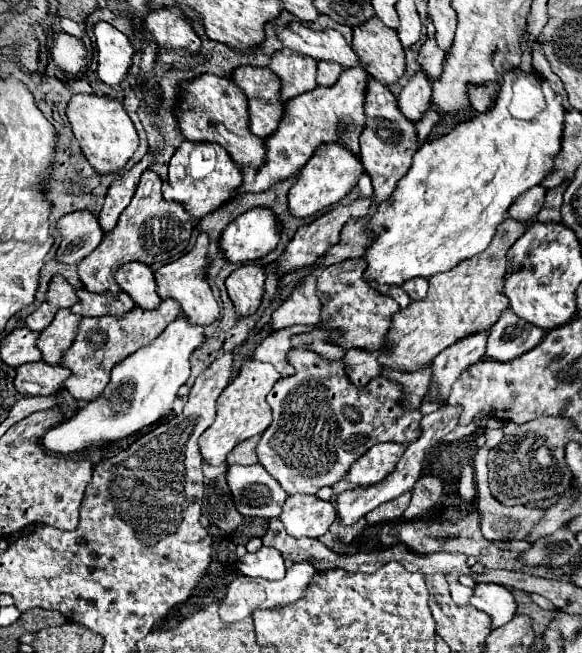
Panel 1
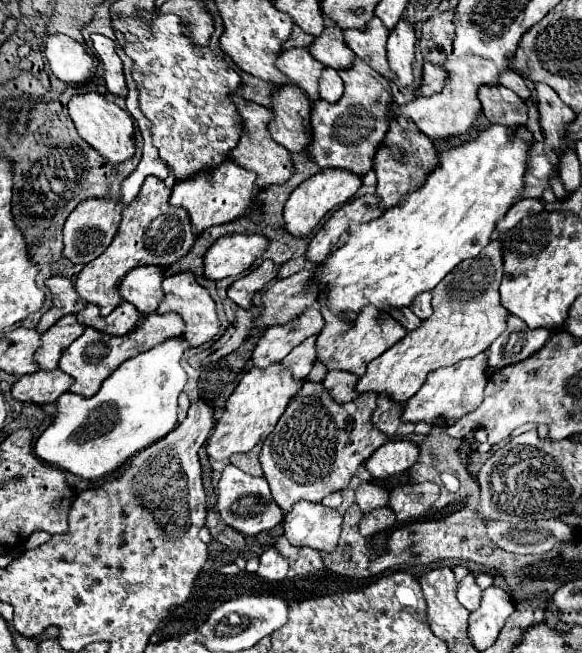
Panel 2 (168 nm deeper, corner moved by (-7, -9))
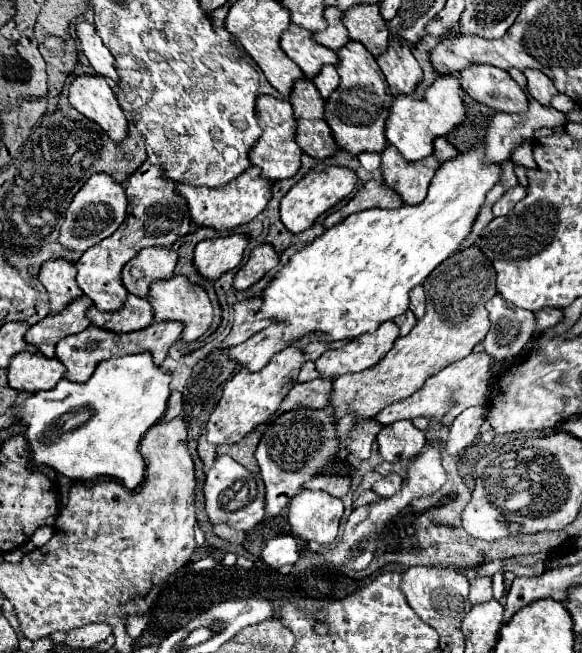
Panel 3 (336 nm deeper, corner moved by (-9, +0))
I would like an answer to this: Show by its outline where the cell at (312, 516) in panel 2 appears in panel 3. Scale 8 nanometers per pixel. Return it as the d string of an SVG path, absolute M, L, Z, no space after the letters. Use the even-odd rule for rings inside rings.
M302 490L296 494L290 504L288 504L288 522L290 530L294 536L310 542L318 542L322 546L330 546L336 540L340 518L344 514L344 504L340 498L332 498L328 492L312 492L312 490Z

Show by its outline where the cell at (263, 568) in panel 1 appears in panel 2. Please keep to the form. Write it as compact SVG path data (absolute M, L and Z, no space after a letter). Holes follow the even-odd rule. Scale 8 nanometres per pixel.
M270 547L260 555L260 569L258 569L260 577L264 577L266 581L282 581L286 573L288 561L278 553L276 547Z

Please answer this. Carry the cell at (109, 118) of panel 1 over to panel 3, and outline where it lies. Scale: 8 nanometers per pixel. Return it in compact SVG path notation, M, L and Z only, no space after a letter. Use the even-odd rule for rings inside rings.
M78 76L68 94L70 104L84 114L88 120L96 122L116 144L124 142L128 136L128 118L120 108L116 94L102 76Z

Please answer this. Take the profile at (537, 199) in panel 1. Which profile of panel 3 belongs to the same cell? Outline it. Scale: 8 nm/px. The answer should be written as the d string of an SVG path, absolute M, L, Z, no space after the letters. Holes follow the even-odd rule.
M518 184L516 188L512 188L510 192L506 192L506 194L494 204L494 208L492 208L494 216L506 216L506 214L514 208L514 204L516 204L518 200L522 200L522 198L526 198L526 188Z

